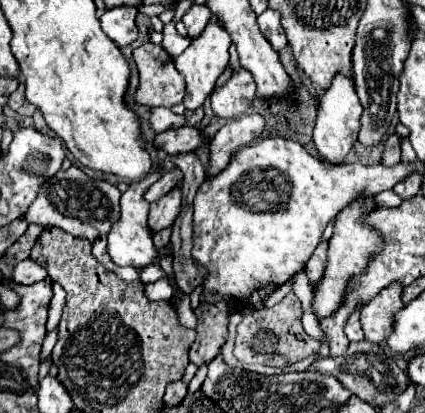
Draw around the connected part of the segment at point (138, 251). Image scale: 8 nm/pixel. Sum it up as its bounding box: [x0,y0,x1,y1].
[108,150,166,268]

